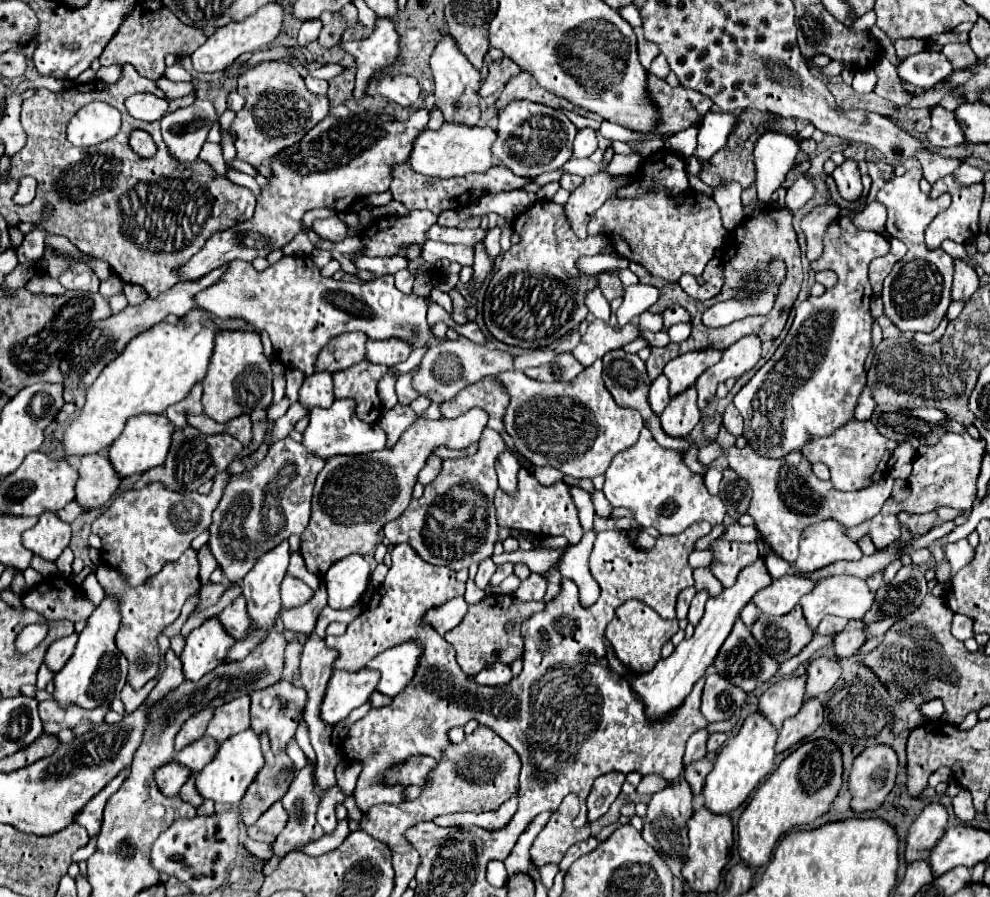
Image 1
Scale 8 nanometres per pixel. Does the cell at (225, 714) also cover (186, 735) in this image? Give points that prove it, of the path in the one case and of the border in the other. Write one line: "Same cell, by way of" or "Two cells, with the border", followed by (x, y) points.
Two cells, with the border (205, 736), (206, 729), (208, 728), (209, 722), (212, 720), (213, 717), (213, 710)

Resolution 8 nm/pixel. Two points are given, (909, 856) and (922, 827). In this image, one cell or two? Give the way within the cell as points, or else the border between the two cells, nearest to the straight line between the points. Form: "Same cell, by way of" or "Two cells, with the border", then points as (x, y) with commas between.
Same cell, by way of (913, 842)

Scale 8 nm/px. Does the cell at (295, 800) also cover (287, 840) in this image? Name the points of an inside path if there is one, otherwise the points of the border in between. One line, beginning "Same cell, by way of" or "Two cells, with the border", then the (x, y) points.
Same cell, by way of (295, 821)

